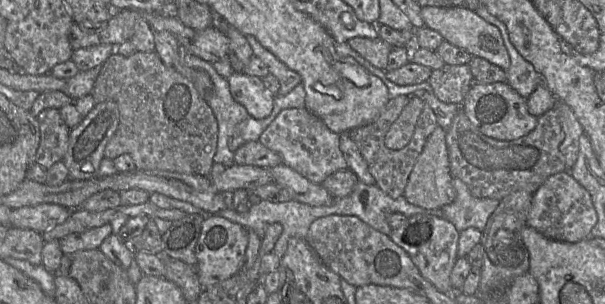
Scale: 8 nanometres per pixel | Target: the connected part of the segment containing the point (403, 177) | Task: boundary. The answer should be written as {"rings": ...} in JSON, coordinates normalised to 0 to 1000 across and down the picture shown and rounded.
{"rings":[[[688,299],[683,309],[661,313],[655,322],[645,326],[618,401],[575,434],[577,454],[587,467],[598,516],[607,536],[608,559],[617,579],[620,605],[650,655],[666,645],[674,586],[688,526],[696,507],[707,451],[724,414],[719,372],[709,352],[706,336],[698,329],[699,359],[689,395],[683,447],[676,470],[661,493],[646,493],[640,487],[635,470],[636,444],[674,336],[686,316],[696,326],[699,306],[701,299]]]}

